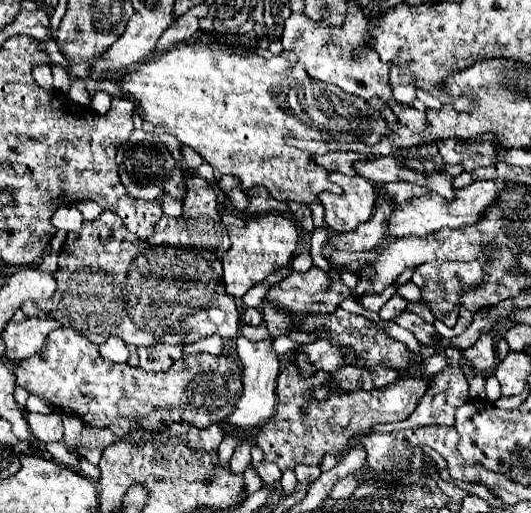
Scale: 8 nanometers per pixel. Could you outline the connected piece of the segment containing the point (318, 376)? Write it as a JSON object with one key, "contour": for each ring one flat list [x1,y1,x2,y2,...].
{"contour":[[290,362,278,376,276,382,276,412,256,434,256,446,264,452,266,462,274,462,282,472,294,470,298,464,314,464,320,466,326,452,340,454,352,438,362,432,368,432,374,424,388,424,396,420,404,420,412,414,418,400,424,396,428,382,422,378,398,378,392,384,384,386,376,392,350,392,350,394,334,394,326,402,310,402,306,408,296,410,296,400,306,400,308,390,322,382,328,382,328,372,314,372,310,376,302,376,298,366]]}

